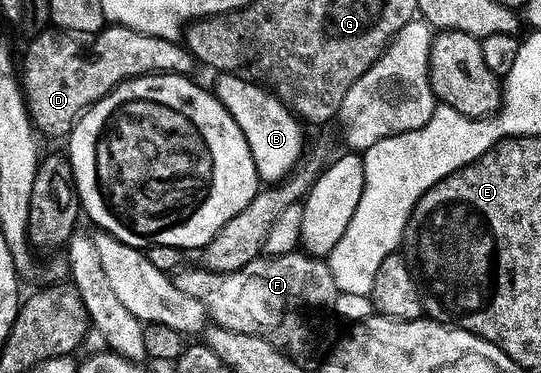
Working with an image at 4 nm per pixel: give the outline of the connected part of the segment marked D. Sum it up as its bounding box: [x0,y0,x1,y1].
[22,26,197,138]

